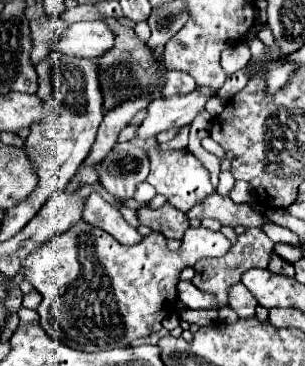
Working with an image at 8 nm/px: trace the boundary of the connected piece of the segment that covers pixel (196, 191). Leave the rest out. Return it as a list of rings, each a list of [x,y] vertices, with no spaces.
[[[153,146],[148,150],[150,159],[149,183],[167,197],[167,203],[181,211],[189,211],[195,203],[199,203],[205,195],[213,193],[213,185],[209,181],[209,171],[201,165],[201,161],[189,149],[158,150]]]

